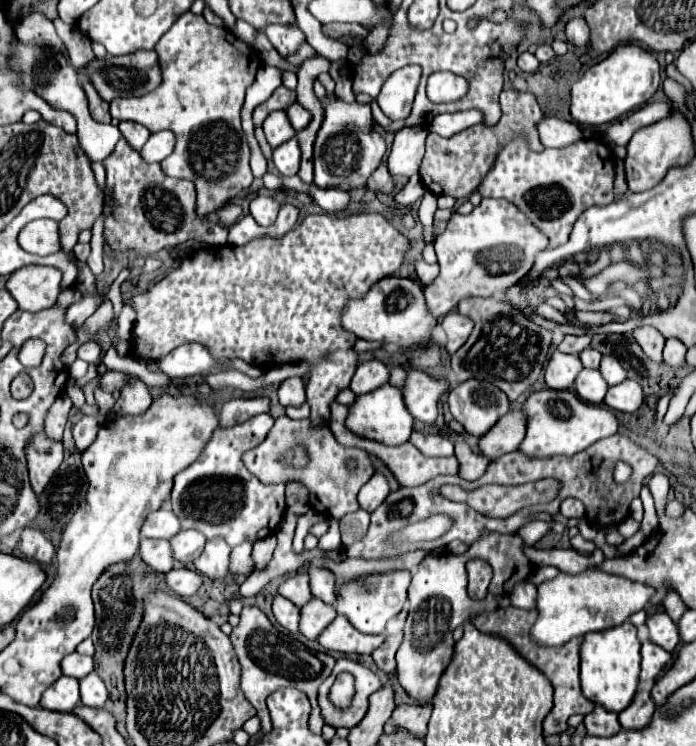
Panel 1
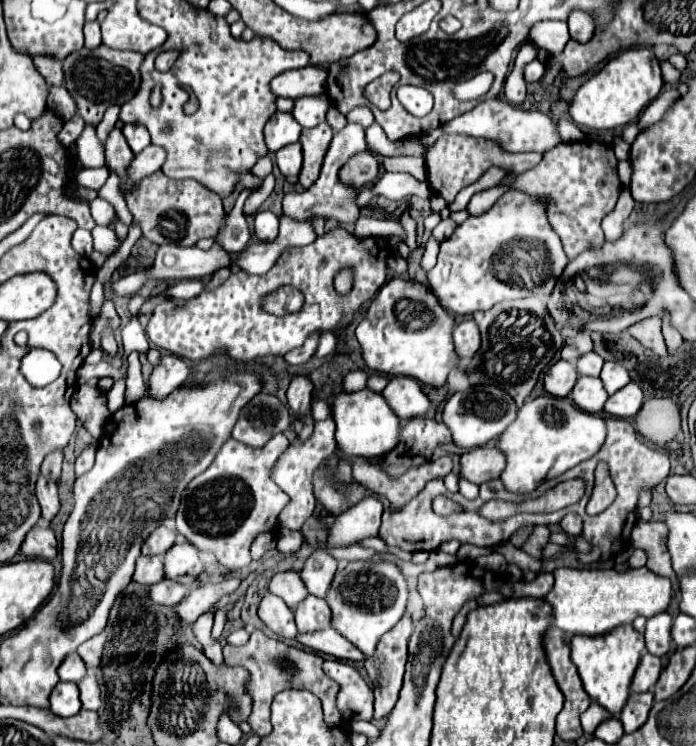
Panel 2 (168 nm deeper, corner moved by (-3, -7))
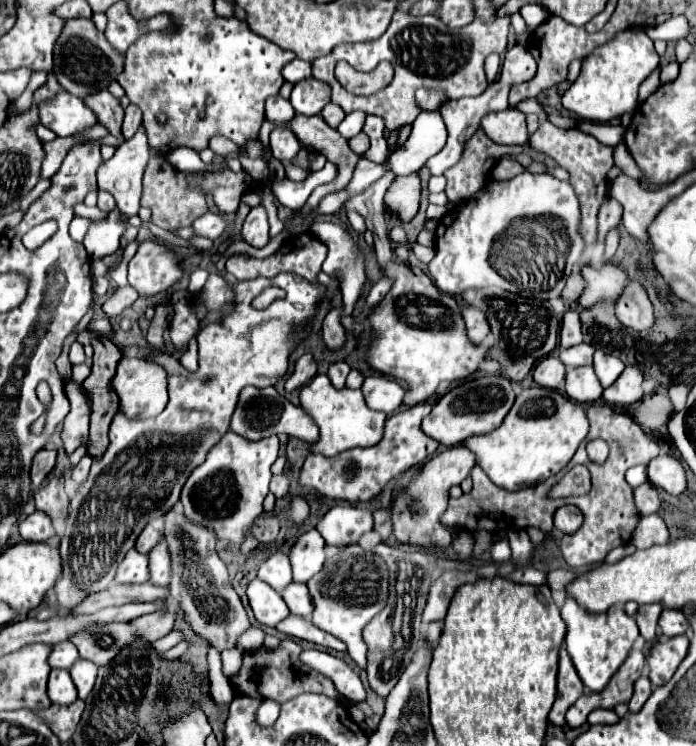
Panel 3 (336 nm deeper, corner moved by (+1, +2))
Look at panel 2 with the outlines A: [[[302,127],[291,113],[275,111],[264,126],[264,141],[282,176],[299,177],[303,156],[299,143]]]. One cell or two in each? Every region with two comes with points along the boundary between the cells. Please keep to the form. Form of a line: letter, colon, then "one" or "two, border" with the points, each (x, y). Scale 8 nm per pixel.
A: two, border (298, 142), (283, 145), (272, 155)

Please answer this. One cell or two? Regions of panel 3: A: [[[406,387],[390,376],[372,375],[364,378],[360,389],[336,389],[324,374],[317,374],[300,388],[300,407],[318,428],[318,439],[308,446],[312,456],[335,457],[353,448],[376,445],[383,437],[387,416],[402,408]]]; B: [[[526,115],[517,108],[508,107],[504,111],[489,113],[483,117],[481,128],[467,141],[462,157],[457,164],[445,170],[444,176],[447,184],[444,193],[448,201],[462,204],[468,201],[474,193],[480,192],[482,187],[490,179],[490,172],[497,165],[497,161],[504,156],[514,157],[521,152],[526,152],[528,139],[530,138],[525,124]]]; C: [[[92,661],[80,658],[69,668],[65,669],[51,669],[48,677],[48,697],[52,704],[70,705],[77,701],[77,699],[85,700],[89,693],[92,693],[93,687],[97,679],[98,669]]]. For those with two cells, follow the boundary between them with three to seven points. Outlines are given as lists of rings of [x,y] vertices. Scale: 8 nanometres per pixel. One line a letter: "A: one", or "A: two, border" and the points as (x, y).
A: two, border (359, 390), (362, 392), (364, 402), (370, 408), (381, 410), (387, 415)
B: two, border (482, 127), (497, 143), (523, 145), (525, 147)
C: two, border (69, 670), (68, 672), (77, 691), (78, 698)

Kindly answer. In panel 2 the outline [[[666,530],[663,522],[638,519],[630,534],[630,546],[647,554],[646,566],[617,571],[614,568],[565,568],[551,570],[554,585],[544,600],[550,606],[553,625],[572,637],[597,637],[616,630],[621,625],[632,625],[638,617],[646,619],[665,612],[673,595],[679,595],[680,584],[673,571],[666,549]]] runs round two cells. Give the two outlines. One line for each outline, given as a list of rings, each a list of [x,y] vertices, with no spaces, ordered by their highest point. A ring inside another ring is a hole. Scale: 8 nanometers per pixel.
[[[638,519],[630,534],[630,546],[634,549],[642,549],[647,554],[646,568],[658,574],[658,577],[669,578],[672,583],[673,595],[679,595],[680,584],[673,571],[670,555],[666,549],[666,530],[663,522],[649,519]]]
[[[646,566],[624,571],[564,567],[551,570],[554,585],[544,600],[550,606],[553,625],[572,637],[597,637],[616,630],[618,626],[632,625],[638,617],[649,619],[665,612],[672,600],[669,578],[658,577]]]

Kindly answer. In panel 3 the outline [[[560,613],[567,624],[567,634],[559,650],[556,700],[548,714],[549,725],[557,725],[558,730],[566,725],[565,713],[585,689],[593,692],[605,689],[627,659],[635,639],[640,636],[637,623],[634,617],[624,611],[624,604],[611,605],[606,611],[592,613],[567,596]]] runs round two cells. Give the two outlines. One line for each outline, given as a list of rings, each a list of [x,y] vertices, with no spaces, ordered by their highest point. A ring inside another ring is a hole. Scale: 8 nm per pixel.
[[[567,596],[560,609],[561,618],[567,624],[567,634],[564,640],[571,662],[584,688],[593,692],[600,692],[615,672],[617,672],[628,653],[630,653],[635,639],[640,636],[639,628],[634,617],[624,611],[624,604],[611,605],[606,611],[592,613],[580,607],[575,599]]]
[[[564,645],[559,650],[557,678],[556,700],[548,714],[548,722],[551,727],[557,725],[557,729],[561,730],[566,725],[565,713],[585,690]]]

